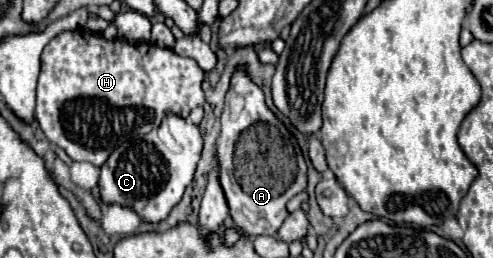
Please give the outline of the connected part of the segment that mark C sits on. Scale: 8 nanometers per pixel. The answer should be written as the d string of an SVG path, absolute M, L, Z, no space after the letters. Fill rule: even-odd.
M166 116L164 122L142 138L120 144L100 168L100 196L104 204L120 204L132 208L144 222L158 224L168 218L170 210L180 202L184 190L194 178L202 152L200 130L180 116Z

